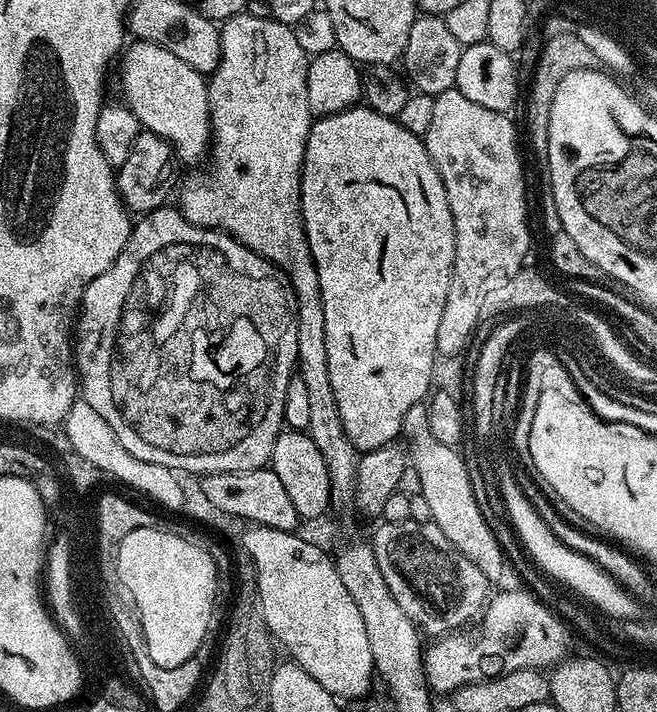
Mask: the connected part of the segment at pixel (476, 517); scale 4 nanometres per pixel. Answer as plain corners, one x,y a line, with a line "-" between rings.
425,401
410,406
403,419
402,434
410,439
408,457
411,467
418,470
420,493
430,507
432,522
446,535
460,553
465,554
489,583
496,584
506,572
506,555
501,539
493,530
483,505
472,484
463,455
453,446
438,442
430,429
428,406

